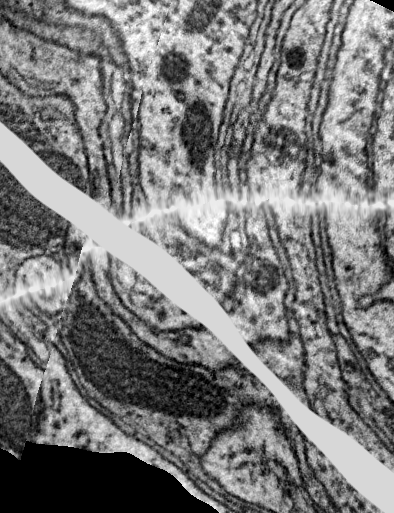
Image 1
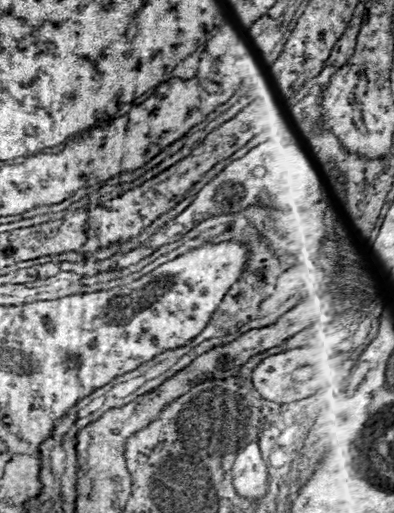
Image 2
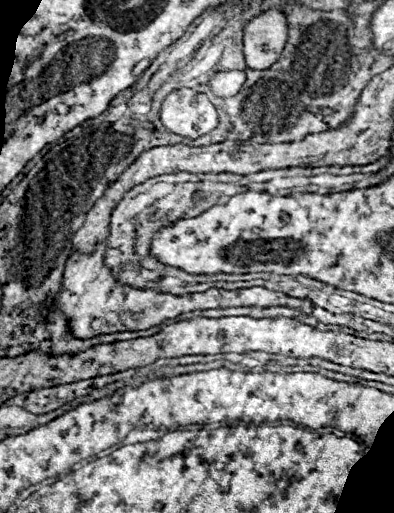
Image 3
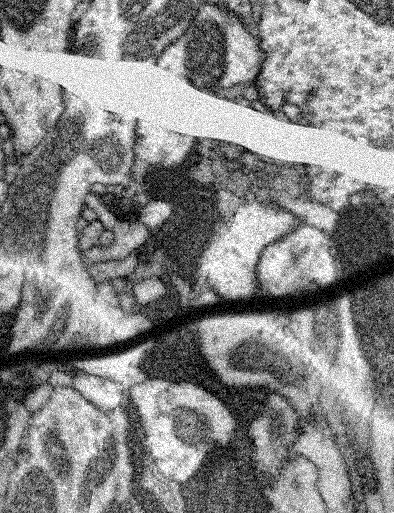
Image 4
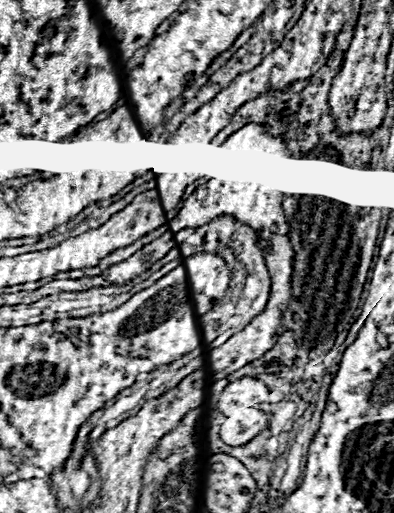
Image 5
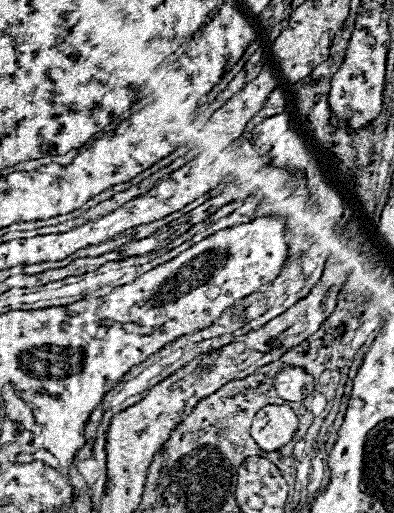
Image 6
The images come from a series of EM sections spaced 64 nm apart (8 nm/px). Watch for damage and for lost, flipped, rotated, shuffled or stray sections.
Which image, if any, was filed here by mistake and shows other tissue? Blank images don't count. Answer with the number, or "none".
4

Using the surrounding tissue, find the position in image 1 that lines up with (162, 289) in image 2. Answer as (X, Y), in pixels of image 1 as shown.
(196, 181)

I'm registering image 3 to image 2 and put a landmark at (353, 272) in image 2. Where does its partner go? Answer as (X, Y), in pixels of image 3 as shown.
(98, 162)

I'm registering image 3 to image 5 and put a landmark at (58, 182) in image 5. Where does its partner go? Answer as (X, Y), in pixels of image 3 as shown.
(279, 406)

